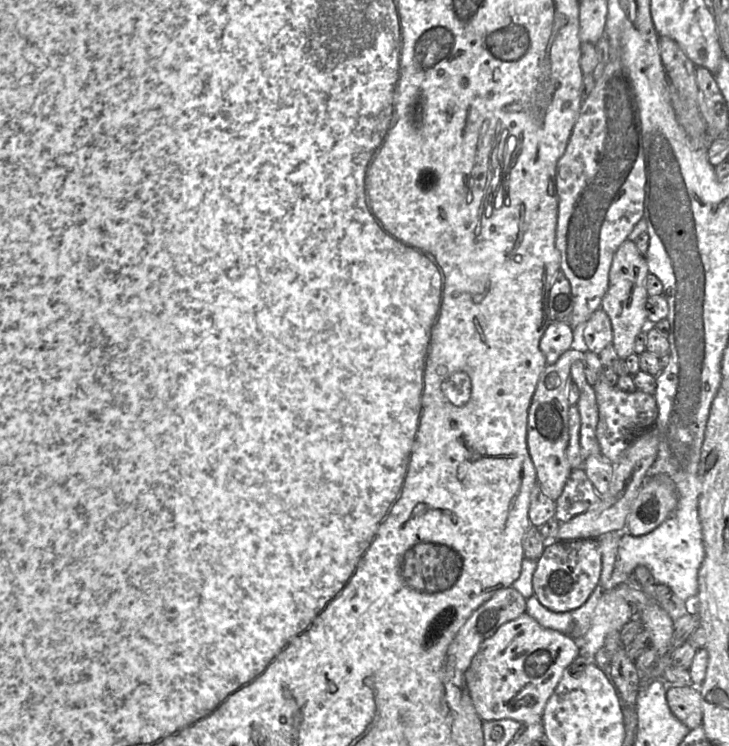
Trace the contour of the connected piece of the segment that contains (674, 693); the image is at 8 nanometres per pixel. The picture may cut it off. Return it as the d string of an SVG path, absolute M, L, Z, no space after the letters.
M668 686L666 701L673 715L689 730L702 725L701 696L695 686Z

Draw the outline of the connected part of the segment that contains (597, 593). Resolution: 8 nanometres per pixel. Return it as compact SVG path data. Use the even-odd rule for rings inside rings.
M597 585L588 600L579 608L568 612L552 612L532 595L526 599L525 613L542 627L558 631L574 640L581 640L589 629L594 610L604 590Z

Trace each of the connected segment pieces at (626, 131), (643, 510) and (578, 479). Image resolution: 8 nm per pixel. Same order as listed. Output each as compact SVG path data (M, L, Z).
M610 59L604 69L602 76L595 81L595 85L589 96L583 100L577 120L573 126L565 151L556 164L556 192L557 192L557 220L555 225L555 246L560 255L560 271L568 279L571 292L574 297L574 309L570 324L579 331L588 321L590 316L599 308L603 296L608 287L608 273L612 258L618 247L627 239L634 226L644 217L645 195L646 195L646 165L643 151L641 124L638 104L630 78L624 69L620 59Z
M669 476L647 477L630 506L626 532L635 537L652 532L674 513L677 504L677 490Z
M583 468L573 469L564 489L555 501L554 518L560 523L587 512L601 500Z

